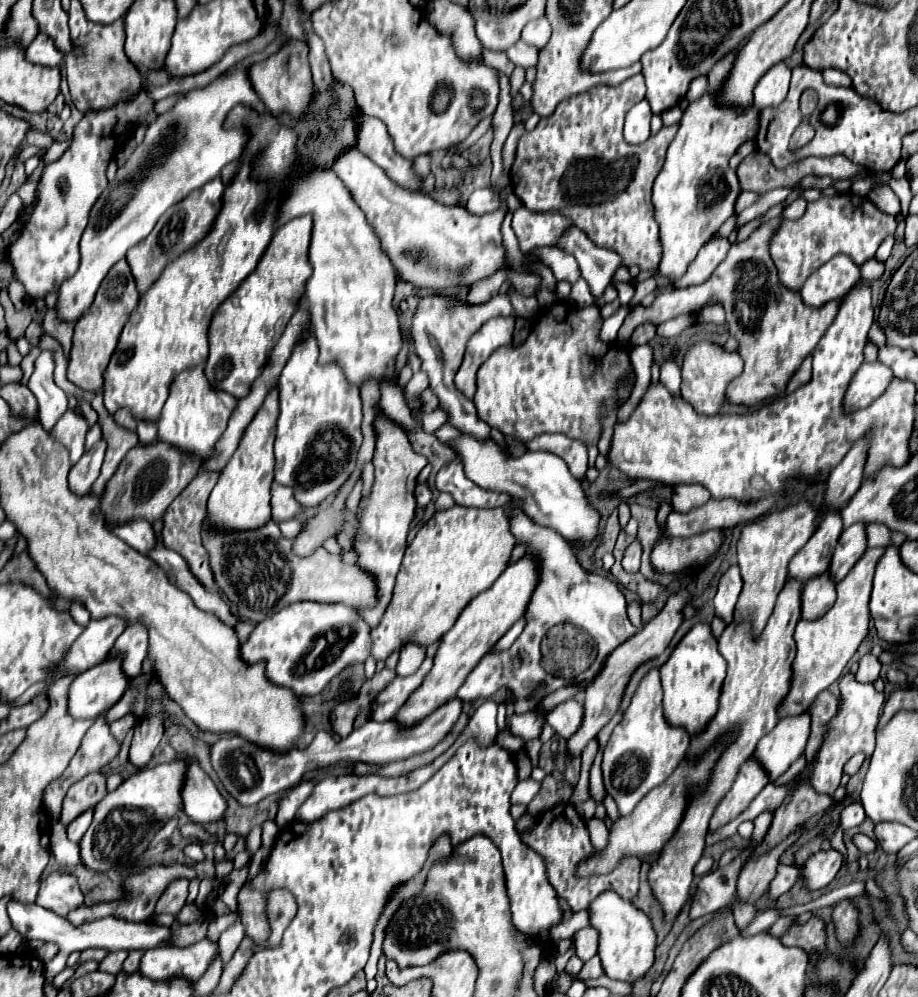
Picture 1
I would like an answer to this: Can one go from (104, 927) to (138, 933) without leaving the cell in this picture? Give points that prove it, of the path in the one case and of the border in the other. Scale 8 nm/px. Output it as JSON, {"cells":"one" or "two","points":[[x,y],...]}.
{"cells":"one","points":[[121,928]]}

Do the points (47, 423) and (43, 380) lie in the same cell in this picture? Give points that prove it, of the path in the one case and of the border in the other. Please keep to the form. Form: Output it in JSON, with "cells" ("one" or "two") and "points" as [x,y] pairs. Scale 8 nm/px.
{"cells":"one","points":[[55,400]]}

